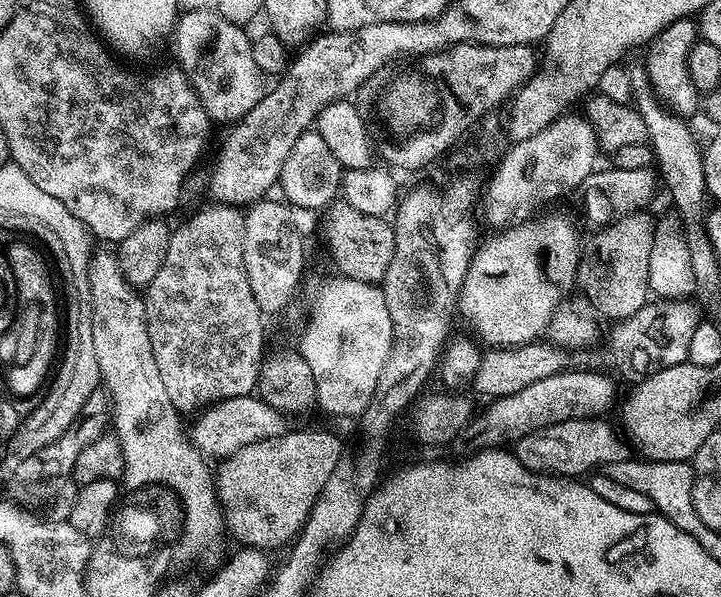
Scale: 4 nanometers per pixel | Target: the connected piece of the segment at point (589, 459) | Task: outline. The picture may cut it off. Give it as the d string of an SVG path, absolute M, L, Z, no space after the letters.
M593 418L551 424L516 441L514 455L522 466L526 466L535 474L551 478L584 478L584 475L587 477L597 470L607 469L608 465L614 462L629 459L629 445L606 421L604 418Z

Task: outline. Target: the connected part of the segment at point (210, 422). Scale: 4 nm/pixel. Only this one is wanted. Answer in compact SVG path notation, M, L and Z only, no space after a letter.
M256 394L219 400L216 404L208 405L195 419L197 420L193 422L192 428L190 424L190 440L197 452L205 458L227 458L254 442L282 436L290 428L284 413L270 407Z

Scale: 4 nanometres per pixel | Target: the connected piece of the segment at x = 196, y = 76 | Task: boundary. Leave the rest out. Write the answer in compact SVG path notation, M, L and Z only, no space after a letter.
M207 8L187 11L181 11L176 21L176 60L181 70L192 76L190 87L211 121L239 121L261 101L266 91L265 74L254 63L252 40L243 32L245 29L241 25L231 24L216 12Z

